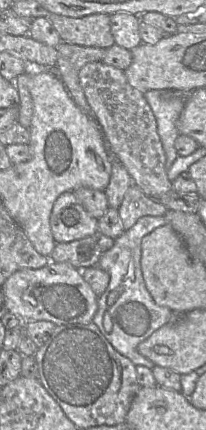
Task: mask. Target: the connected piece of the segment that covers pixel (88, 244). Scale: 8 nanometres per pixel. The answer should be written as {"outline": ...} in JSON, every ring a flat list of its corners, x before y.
{"outline":[[89,236,66,243,56,243,51,255,51,262,68,263,78,270,97,266,104,252,95,236]]}

